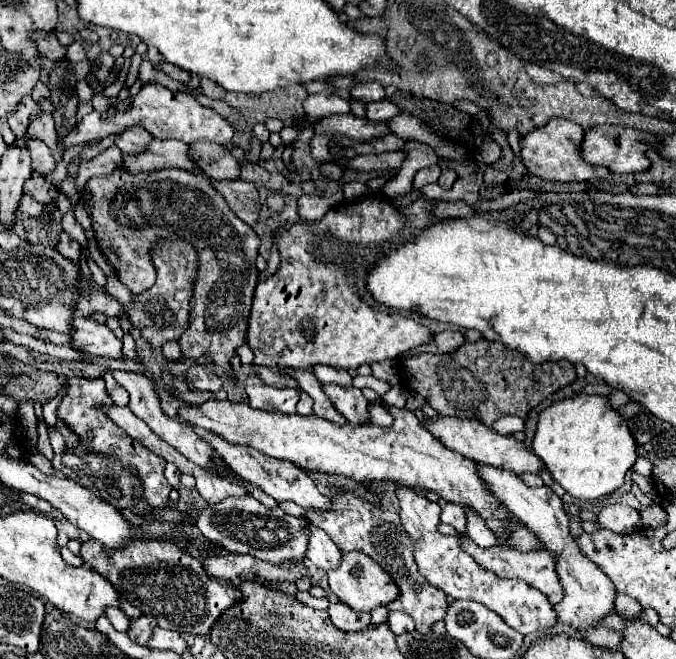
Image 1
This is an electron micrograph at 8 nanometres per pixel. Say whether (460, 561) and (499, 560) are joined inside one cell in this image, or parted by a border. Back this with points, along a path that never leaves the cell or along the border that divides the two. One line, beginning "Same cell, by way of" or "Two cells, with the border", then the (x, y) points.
Two cells, with the border (465, 536), (461, 540), (463, 550), (469, 553), (471, 558), (476, 560), (485, 570), (490, 570), (499, 578), (523, 579), (530, 586)

